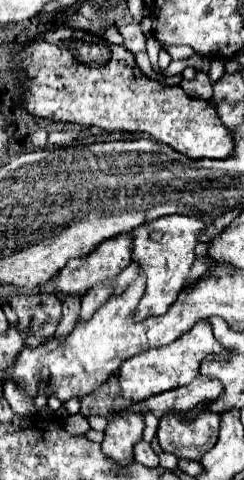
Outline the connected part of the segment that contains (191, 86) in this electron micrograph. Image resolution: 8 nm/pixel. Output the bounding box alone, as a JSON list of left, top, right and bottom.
[180,70,211,98]

